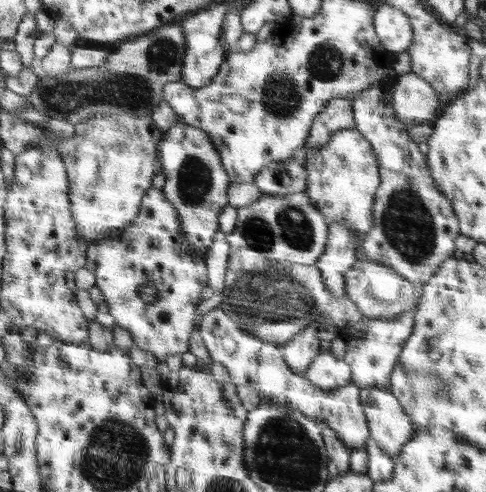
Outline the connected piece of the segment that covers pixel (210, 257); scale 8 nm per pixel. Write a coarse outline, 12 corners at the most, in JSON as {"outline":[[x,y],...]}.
{"outline":[[226,234],[213,235],[204,261],[207,287],[225,287],[231,250]]}

